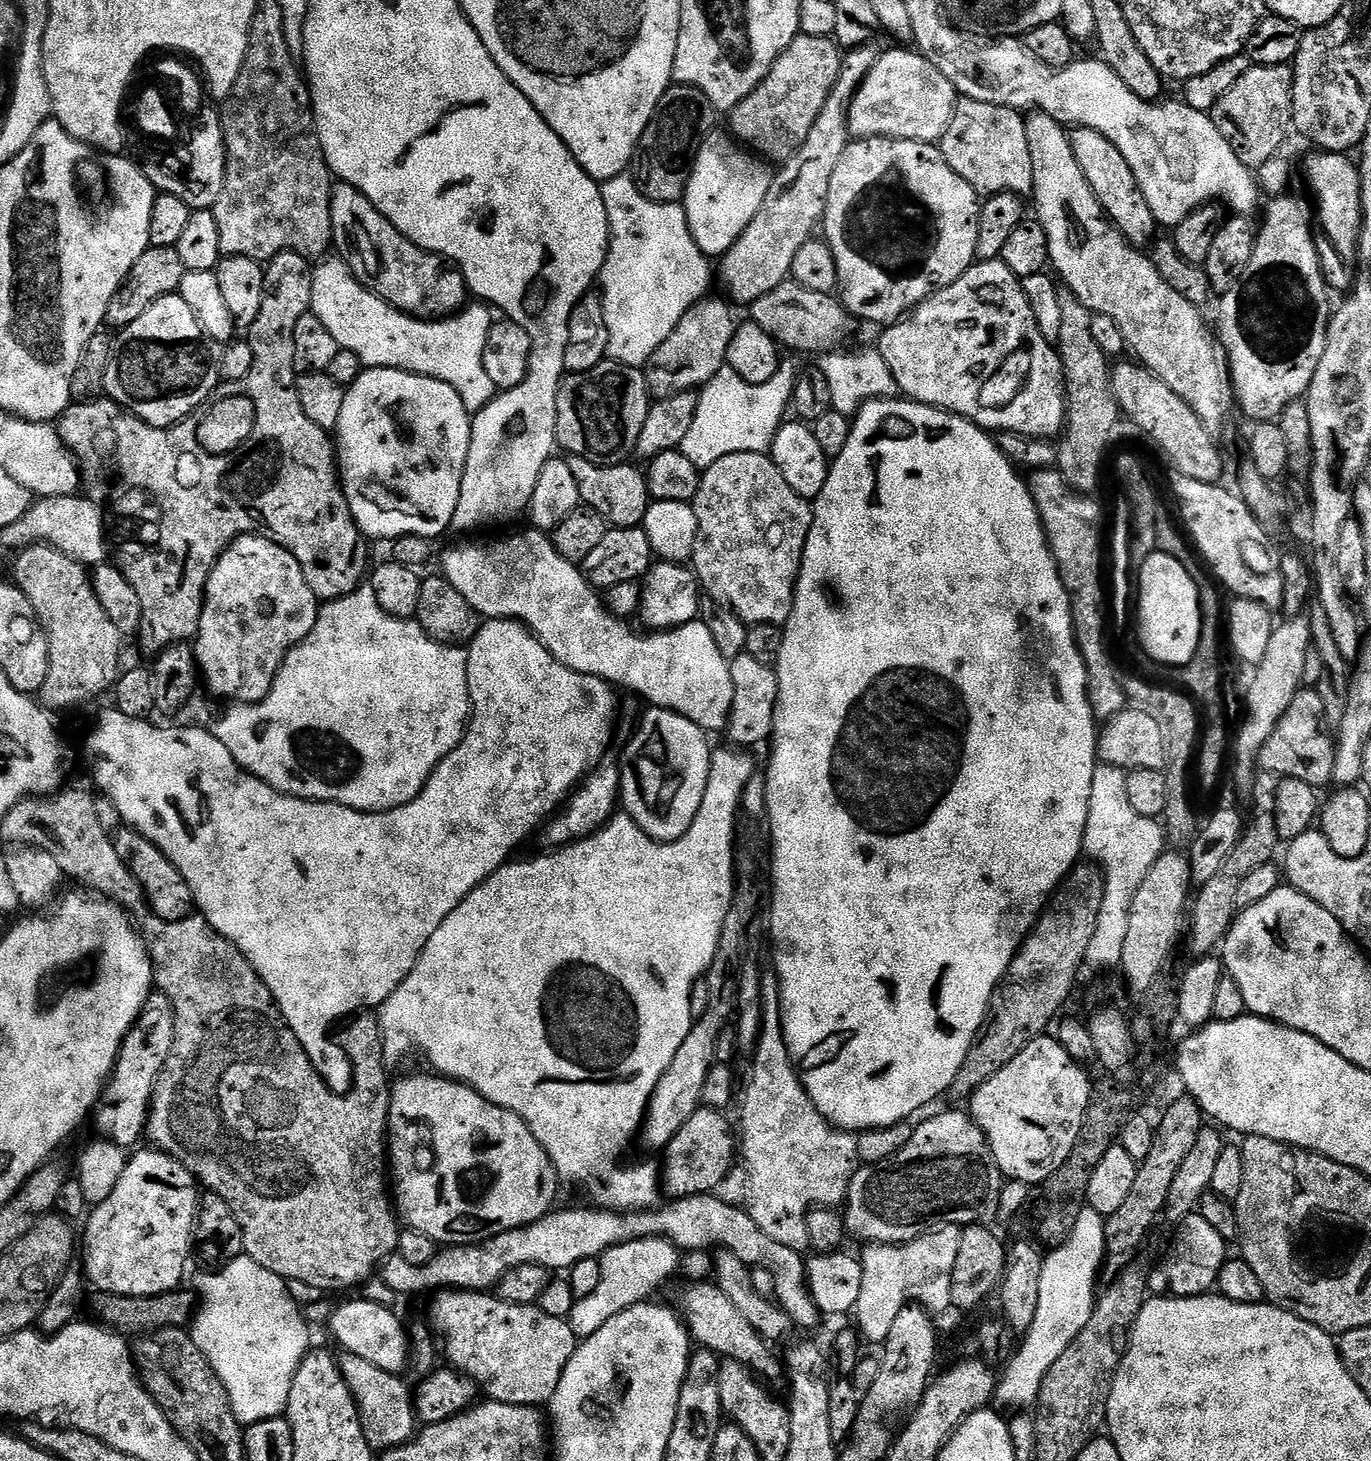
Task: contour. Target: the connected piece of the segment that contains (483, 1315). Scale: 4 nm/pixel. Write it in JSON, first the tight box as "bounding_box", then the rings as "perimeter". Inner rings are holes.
{"bounding_box":[428,1289,579,1407],"perimeter":[[[441,1289],[437,1291],[432,1297],[432,1304],[430,1306],[430,1318],[428,1318],[429,1325],[432,1330],[444,1340],[442,1341],[442,1350],[446,1352],[448,1358],[447,1363],[453,1368],[466,1374],[473,1379],[481,1388],[483,1395],[490,1400],[506,1402],[507,1405],[530,1405],[532,1407],[541,1407],[551,1403],[554,1393],[557,1392],[558,1382],[561,1381],[561,1374],[564,1373],[566,1362],[573,1357],[576,1348],[579,1344],[579,1339],[573,1332],[573,1328],[568,1324],[567,1319],[558,1316],[546,1314],[545,1311],[539,1308],[539,1305],[533,1304],[518,1304],[510,1303],[505,1300],[498,1299],[495,1294],[490,1292],[472,1292],[464,1289]]]}

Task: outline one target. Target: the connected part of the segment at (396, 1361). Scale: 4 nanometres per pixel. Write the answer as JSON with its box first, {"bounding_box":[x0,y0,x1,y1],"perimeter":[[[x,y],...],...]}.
{"bounding_box":[330,1300,410,1374],"perimeter":[[[348,1300],[345,1304],[337,1303],[334,1307],[332,1318],[330,1321],[330,1329],[332,1328],[332,1336],[334,1339],[337,1340],[338,1343],[341,1344],[341,1349],[344,1352],[349,1352],[350,1354],[358,1354],[358,1358],[366,1358],[366,1362],[374,1362],[374,1366],[378,1366],[378,1370],[386,1370],[387,1372],[393,1374],[400,1374],[403,1373],[403,1368],[406,1369],[409,1367],[410,1364],[410,1332],[409,1329],[406,1327],[404,1328],[404,1324],[402,1321],[399,1320],[398,1317],[395,1316],[394,1313],[391,1312],[390,1309],[387,1308],[384,1304],[375,1304],[372,1300]]]}

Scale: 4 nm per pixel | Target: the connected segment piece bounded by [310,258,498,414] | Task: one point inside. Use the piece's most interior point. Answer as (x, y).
(451, 350)

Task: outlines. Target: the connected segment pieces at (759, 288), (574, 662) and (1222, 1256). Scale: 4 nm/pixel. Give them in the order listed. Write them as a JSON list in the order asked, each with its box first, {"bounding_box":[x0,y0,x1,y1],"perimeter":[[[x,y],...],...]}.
[{"bounding_box":[718,42,882,306],"perimeter":[[[876,42],[863,44],[843,53],[838,82],[834,82],[834,90],[830,90],[830,98],[826,98],[826,106],[822,106],[818,113],[818,122],[814,122],[806,142],[802,142],[798,154],[781,167],[784,169],[775,173],[761,209],[728,252],[719,257],[718,284],[729,292],[727,295],[737,305],[751,306],[755,300],[762,298],[762,294],[770,294],[774,286],[785,283],[793,275],[792,267],[798,250],[817,235],[826,210],[826,198],[830,194],[830,178],[834,178],[838,158],[842,158],[850,143],[850,102],[866,74],[870,74],[874,62],[878,62],[882,51],[881,45],[878,45]]]},{"bounding_box":[442,530,734,734],"perimeter":[[[527,530],[528,532],[520,532],[517,536],[508,536],[505,540],[496,540],[493,544],[460,544],[457,548],[452,548],[444,556],[444,569],[442,575],[444,579],[450,582],[450,586],[454,586],[454,590],[458,590],[458,594],[462,594],[462,598],[472,600],[476,596],[488,596],[488,616],[493,620],[518,620],[533,636],[539,640],[542,647],[545,648],[558,662],[562,662],[570,670],[574,670],[578,674],[586,674],[587,676],[597,676],[599,680],[606,680],[613,686],[621,684],[624,688],[629,688],[632,692],[637,692],[647,703],[654,708],[665,708],[668,711],[674,711],[683,718],[688,718],[690,722],[694,722],[707,734],[714,732],[723,733],[728,727],[728,715],[732,709],[734,702],[734,686],[730,678],[730,670],[728,669],[729,661],[724,660],[724,656],[720,653],[720,648],[716,645],[716,636],[703,624],[703,619],[697,618],[683,624],[680,628],[671,630],[652,630],[645,634],[643,631],[632,632],[632,628],[627,619],[614,616],[608,610],[608,605],[602,599],[601,593],[593,588],[585,578],[583,571],[577,565],[572,564],[566,558],[562,558],[558,554],[558,550],[552,545],[551,539],[545,533],[539,530]]]},{"bounding_box":[1149,1212,1228,1297],"perimeter":[[[1198,1212],[1180,1220],[1175,1228],[1166,1256],[1149,1271],[1149,1293],[1176,1297],[1207,1295],[1215,1287],[1218,1273],[1228,1259],[1228,1242]]]}]

